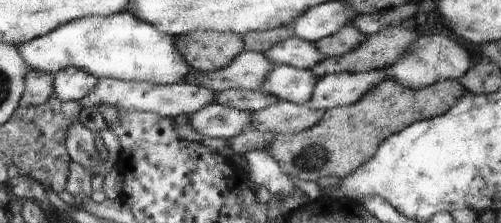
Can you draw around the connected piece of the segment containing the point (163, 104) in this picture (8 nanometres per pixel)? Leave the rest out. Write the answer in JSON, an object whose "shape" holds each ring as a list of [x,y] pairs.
{"shape":[[[100,79],[99,84],[88,94],[80,105],[84,108],[107,104],[115,106],[118,110],[141,110],[141,112],[151,112],[161,114],[165,118],[174,119],[176,116],[185,116],[199,113],[205,106],[215,103],[215,91],[208,87],[199,86],[191,82],[183,84],[159,85],[145,81],[126,81],[121,79]]]}

